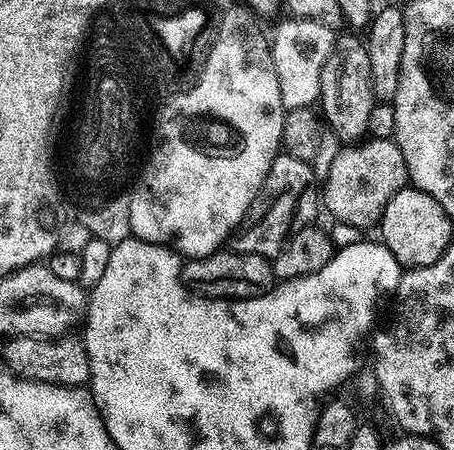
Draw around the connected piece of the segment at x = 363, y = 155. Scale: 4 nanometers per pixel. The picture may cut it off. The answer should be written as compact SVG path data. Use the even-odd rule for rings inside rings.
M375 138L345 144L333 155L325 182L325 206L345 226L373 226L381 221L385 206L395 192L406 189L409 173L403 152L393 138Z

